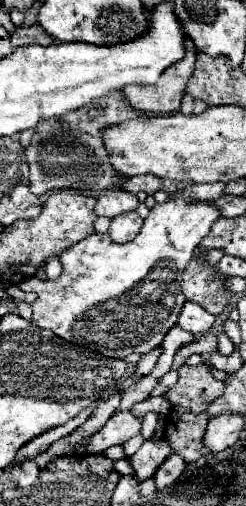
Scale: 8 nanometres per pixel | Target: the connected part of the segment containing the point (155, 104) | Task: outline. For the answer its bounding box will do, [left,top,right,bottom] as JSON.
[124,39,196,113]

